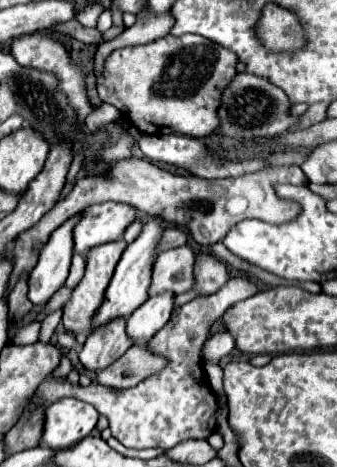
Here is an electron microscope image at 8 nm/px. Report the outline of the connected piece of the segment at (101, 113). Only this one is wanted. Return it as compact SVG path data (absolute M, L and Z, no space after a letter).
M103 103L98 109L91 112L86 120L85 124L89 131L94 132L99 127L109 124L117 118L121 117L121 112L110 104Z

